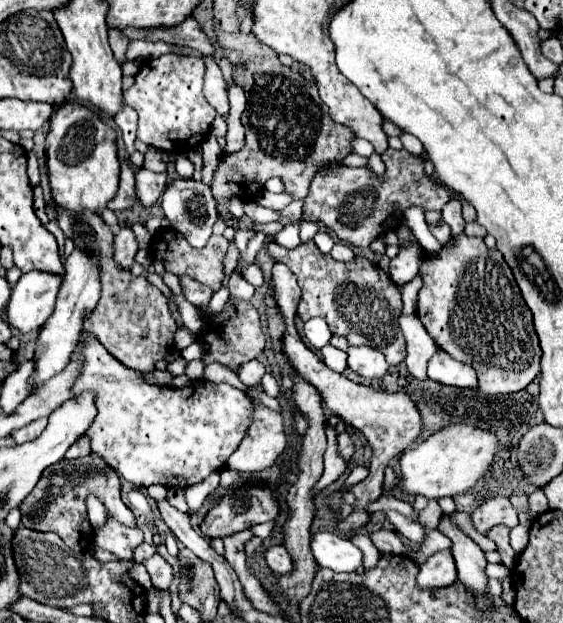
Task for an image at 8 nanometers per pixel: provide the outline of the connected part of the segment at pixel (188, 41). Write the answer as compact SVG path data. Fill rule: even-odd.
M186 17L174 27L154 27L154 29L122 29L128 39L146 39L146 41L164 41L180 47L192 47L202 55L212 55L214 47L200 31L194 17Z

